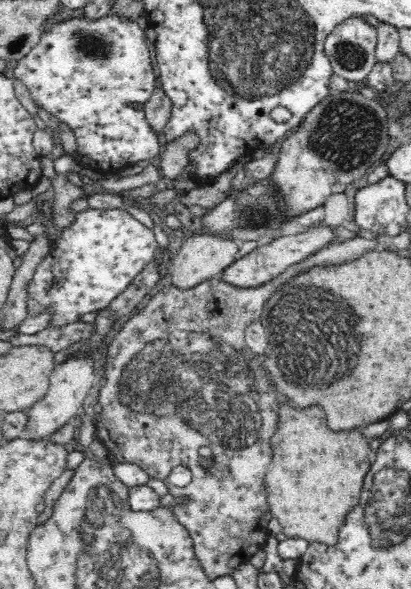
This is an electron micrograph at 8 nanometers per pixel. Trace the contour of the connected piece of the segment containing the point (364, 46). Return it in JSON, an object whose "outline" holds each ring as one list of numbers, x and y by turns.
{"outline":[[361,18,340,22,324,42,332,70,347,81,363,81,375,66,376,27]]}

